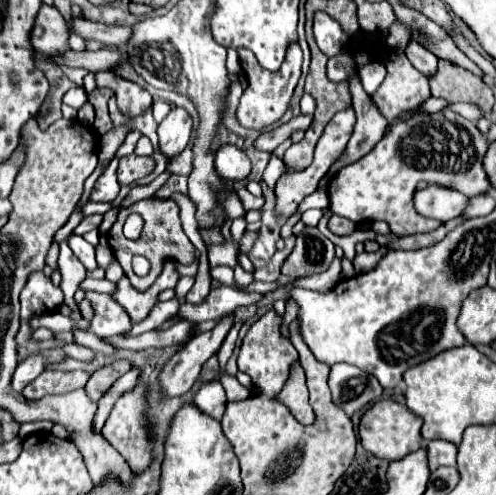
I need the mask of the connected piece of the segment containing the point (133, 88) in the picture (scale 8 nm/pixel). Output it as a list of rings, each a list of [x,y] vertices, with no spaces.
[[[105,71],[97,73],[95,77],[97,77],[97,87],[109,87],[115,91],[119,109],[129,117],[139,115],[141,111],[149,109],[153,103],[151,93],[129,79],[123,79],[115,73],[105,73]]]

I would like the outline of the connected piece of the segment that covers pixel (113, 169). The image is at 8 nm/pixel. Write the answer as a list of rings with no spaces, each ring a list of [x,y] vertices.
[[[115,157],[109,167],[103,171],[103,175],[97,179],[95,189],[91,193],[91,201],[113,201],[119,193],[119,183],[117,183],[117,165],[119,157]]]

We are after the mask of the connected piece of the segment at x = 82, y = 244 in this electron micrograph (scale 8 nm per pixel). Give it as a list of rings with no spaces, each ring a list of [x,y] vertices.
[[[71,235],[71,237],[69,237],[69,247],[71,247],[71,251],[83,261],[83,265],[87,267],[87,271],[93,271],[93,269],[97,267],[95,247],[93,247],[91,243],[87,243],[83,237]]]

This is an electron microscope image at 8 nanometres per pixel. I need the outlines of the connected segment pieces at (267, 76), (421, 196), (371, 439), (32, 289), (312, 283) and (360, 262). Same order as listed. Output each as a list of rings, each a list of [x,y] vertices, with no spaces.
[[[295,43],[295,47],[291,47],[291,51],[287,51],[287,57],[279,71],[267,71],[263,67],[259,67],[259,63],[257,63],[255,55],[251,55],[251,51],[239,51],[239,59],[241,59],[241,69],[247,77],[247,89],[243,91],[243,97],[241,97],[241,103],[237,109],[239,123],[247,129],[265,129],[271,123],[279,121],[281,115],[289,107],[289,99],[291,99],[293,89],[301,75],[301,61],[303,61],[301,49]]]
[[[425,187],[415,193],[415,211],[441,223],[459,217],[469,205],[469,197],[449,187]]]
[[[383,399],[373,403],[361,417],[359,423],[359,439],[365,451],[369,451],[371,455],[385,459],[385,461],[397,461],[401,457],[405,457],[407,453],[419,449],[421,445],[421,425],[423,421],[413,415],[405,405],[399,405],[397,401],[391,399]]]
[[[41,271],[31,275],[25,289],[21,291],[21,317],[41,317],[57,311],[57,305],[63,303],[61,287],[55,287]]]
[[[335,257],[327,269],[327,271],[320,274],[312,274],[302,278],[299,278],[293,284],[286,286],[300,287],[310,290],[316,290],[319,292],[327,292],[340,281],[341,272],[341,259]]]
[[[381,247],[377,253],[359,253],[355,259],[353,259],[353,267],[355,267],[355,273],[359,273],[359,271],[371,271],[371,267],[375,267],[375,263],[383,257],[387,253],[387,249],[385,247]]]

